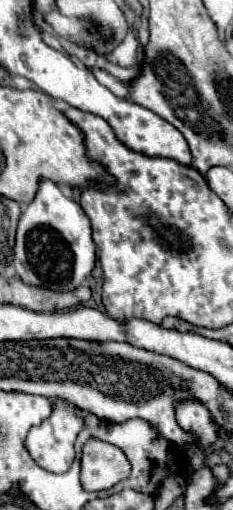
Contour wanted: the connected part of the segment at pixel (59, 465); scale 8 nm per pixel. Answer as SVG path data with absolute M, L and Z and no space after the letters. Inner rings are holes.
M51 399L51 405L53 405L51 417L45 419L41 425L31 427L31 431L25 437L25 447L39 467L43 467L51 473L65 473L75 459L73 445L75 445L75 439L77 439L79 431L85 427L85 423L77 415L77 405L73 405L65 399Z

